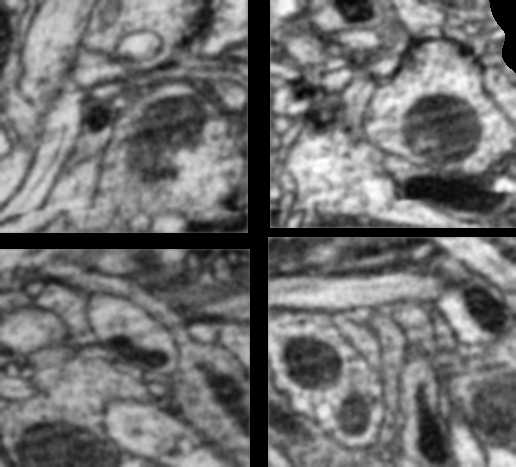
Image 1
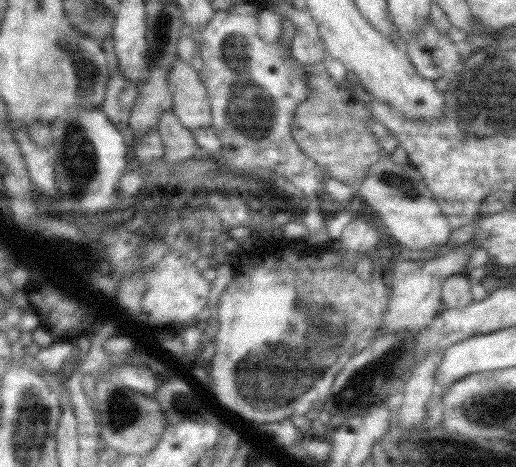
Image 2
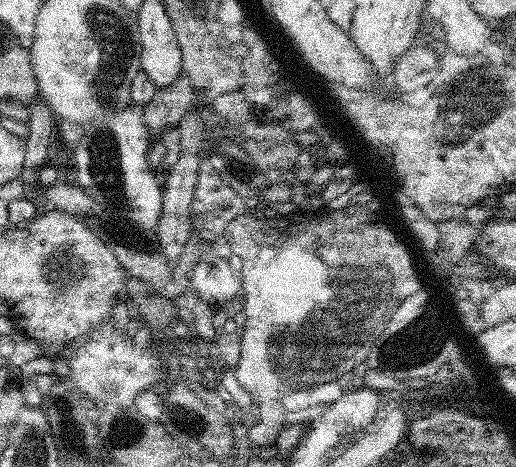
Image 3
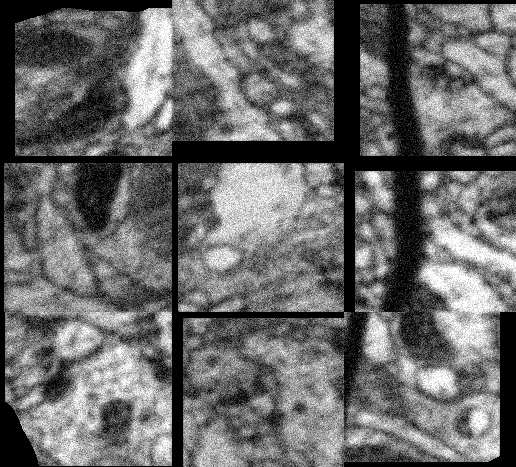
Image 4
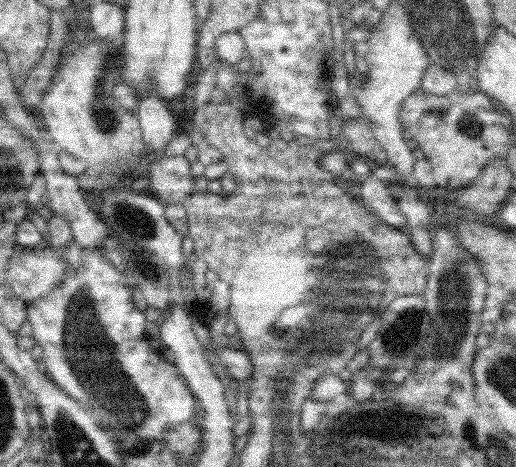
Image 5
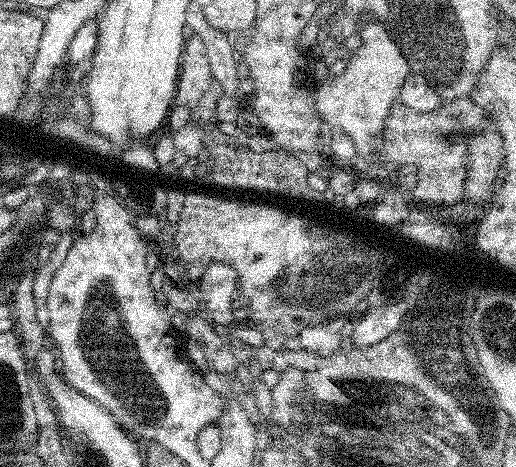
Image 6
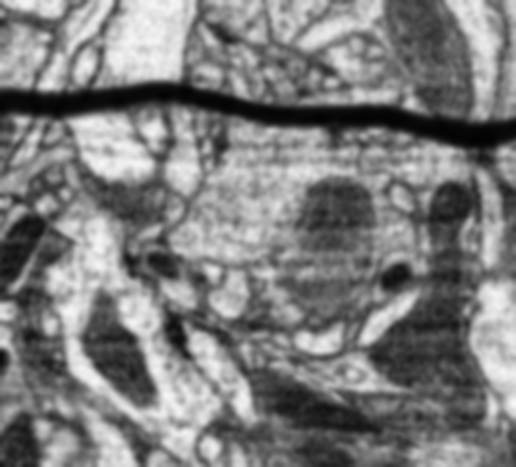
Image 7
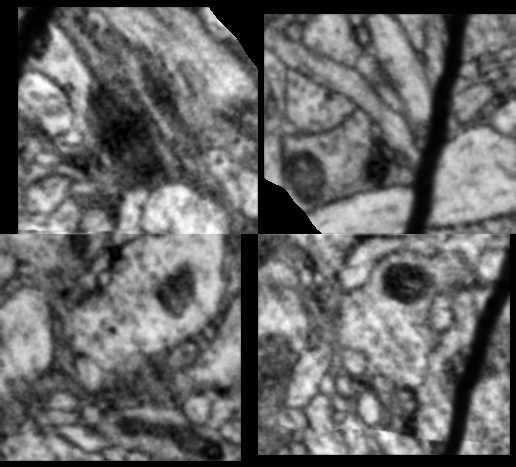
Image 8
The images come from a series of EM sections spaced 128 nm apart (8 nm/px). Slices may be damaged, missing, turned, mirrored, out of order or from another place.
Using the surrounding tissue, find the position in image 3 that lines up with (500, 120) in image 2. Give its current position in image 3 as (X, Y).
(487, 119)

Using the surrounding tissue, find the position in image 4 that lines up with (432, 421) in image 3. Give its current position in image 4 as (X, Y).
(68, 106)

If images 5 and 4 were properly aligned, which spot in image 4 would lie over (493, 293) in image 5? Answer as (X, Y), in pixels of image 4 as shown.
(31, 269)

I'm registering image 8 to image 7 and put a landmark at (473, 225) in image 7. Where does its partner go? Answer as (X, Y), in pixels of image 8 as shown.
(423, 250)

